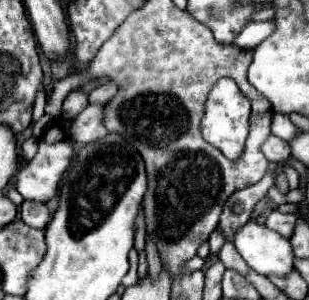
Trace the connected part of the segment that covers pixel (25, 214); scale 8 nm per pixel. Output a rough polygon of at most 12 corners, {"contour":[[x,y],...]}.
{"contour":[[23,202],[21,220],[45,228],[51,214],[43,202]]}

